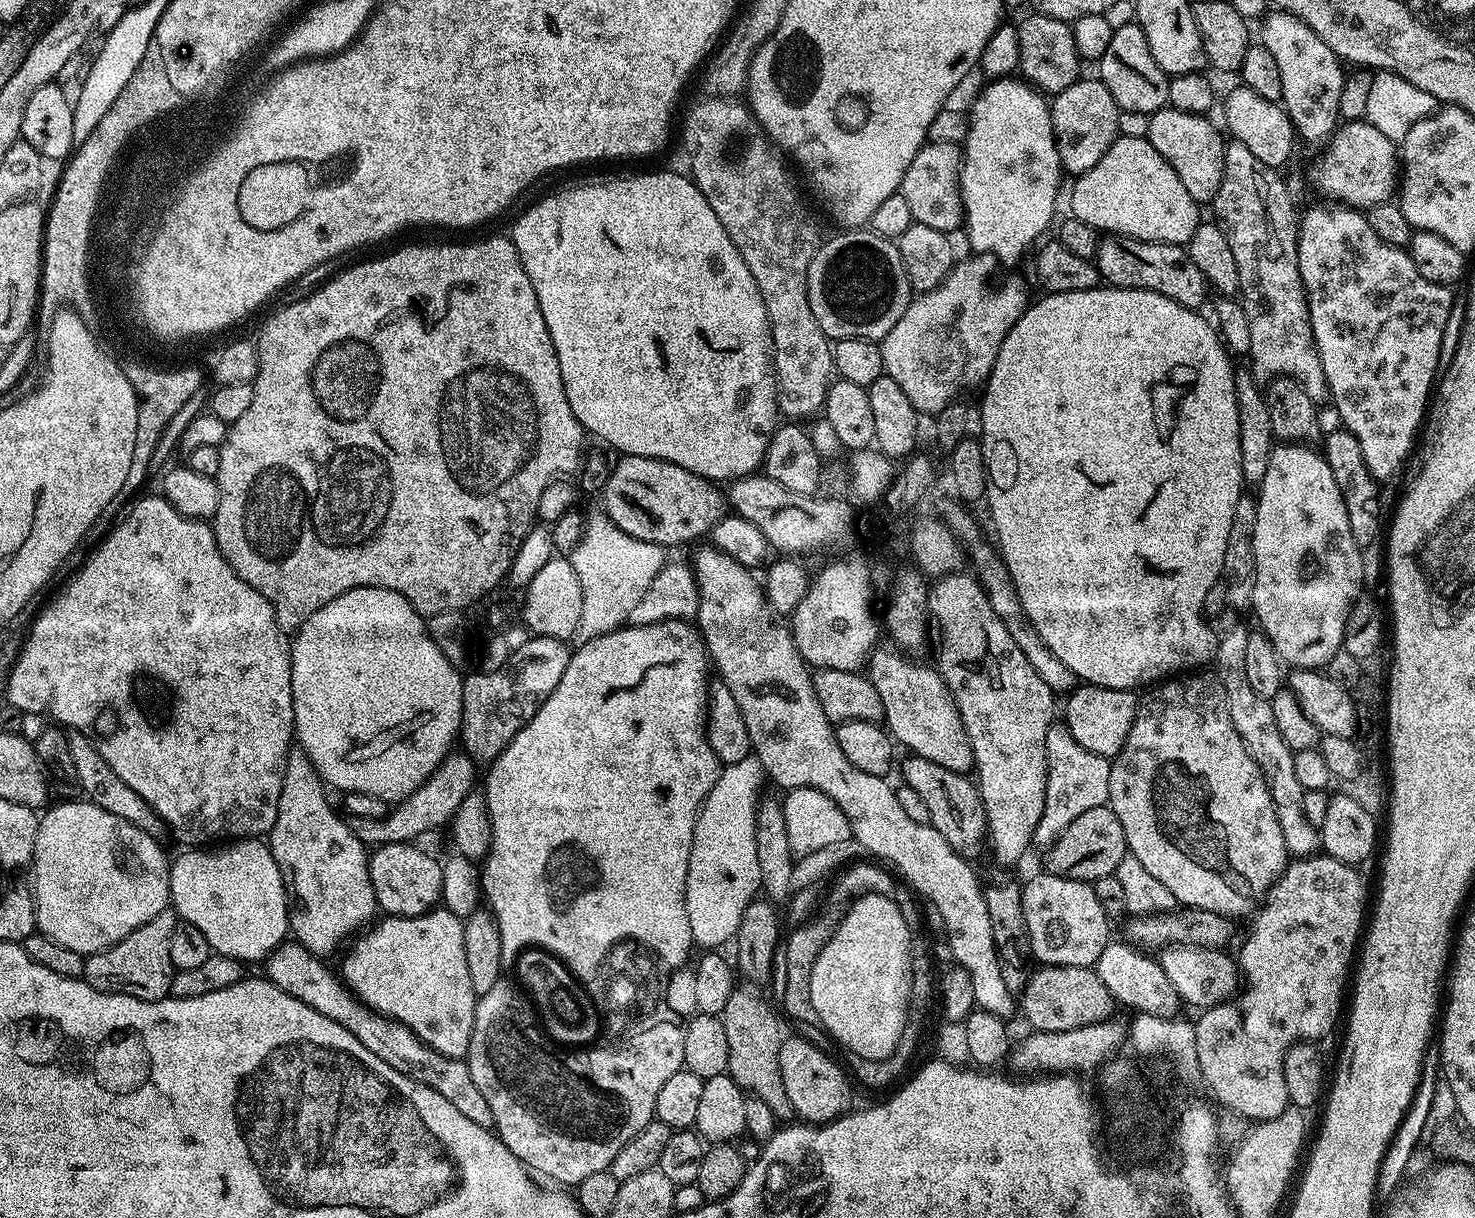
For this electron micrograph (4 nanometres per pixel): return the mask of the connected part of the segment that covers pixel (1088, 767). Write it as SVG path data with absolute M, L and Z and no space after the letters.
M1053 722L1050 730L1046 730L1046 758L1046 806L1042 810L1035 838L1035 843L1041 846L1057 840L1066 830L1066 826L1070 826L1070 822L1078 818L1078 814L1086 814L1086 810L1107 805L1112 769L1109 757L1090 754L1090 750L1078 743L1068 725L1063 722Z

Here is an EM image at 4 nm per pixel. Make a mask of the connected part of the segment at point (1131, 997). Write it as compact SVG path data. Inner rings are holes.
M1109 942L1094 965L1098 978L1106 982L1106 990L1115 998L1117 1005L1133 1008L1133 1013L1154 1014L1158 1018L1173 1019L1182 1008L1182 1001L1174 982L1166 978L1159 959L1148 957L1143 951L1137 950L1127 942Z

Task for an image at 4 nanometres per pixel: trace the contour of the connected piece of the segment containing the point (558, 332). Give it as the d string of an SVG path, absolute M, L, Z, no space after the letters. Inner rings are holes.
M644 172L641 176L624 176L621 180L564 188L530 205L517 218L510 239L534 286L542 318L546 318L546 330L550 330L558 354L558 370L562 370L562 386L566 386L566 402L570 402L570 410L574 410L574 418L578 418L585 433L592 435L593 432L625 456L665 460L704 479L731 482L753 475L763 465L768 443L778 427L772 338L768 331L766 306L758 282L754 282L754 274L750 274L750 266L746 266L742 254L738 254L734 242L730 242L730 234L726 234L722 222L718 222L718 214L710 210L710 202L706 202L696 181L684 176L676 172Z

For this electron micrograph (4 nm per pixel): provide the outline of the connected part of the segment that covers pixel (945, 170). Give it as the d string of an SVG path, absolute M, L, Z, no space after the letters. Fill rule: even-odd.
M928 142L918 150L898 189L906 198L906 203L910 205L910 214L915 223L934 226L934 230L949 234L955 233L954 230L959 224L961 227L965 223L964 197L960 192L961 165L962 152L955 143Z

